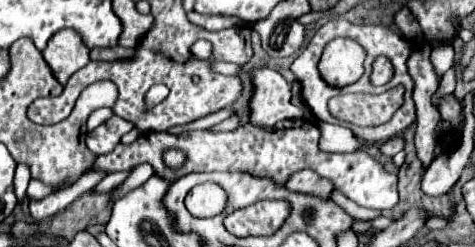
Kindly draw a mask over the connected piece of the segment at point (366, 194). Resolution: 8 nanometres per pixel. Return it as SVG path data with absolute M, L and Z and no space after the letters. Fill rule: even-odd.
M294 119L294 121L282 121L274 127L260 127L252 123L244 123L242 127L234 131L216 133L212 129L202 131L188 131L180 135L172 135L166 131L148 131L142 133L134 143L124 145L120 143L112 153L96 157L94 165L88 171L104 171L104 173L116 173L124 169L132 169L138 163L152 163L156 175L168 181L176 181L192 171L244 171L260 179L272 179L274 183L284 185L286 179L302 169L312 169L320 177L330 179L334 187L346 195L350 201L354 201L360 207L368 209L392 209L398 203L398 177L384 169L380 161L370 157L366 151L356 153L324 153L318 147L320 141L320 129L314 121L306 119ZM166 147L182 149L188 155L188 161L180 169L168 169L162 161L162 153Z

